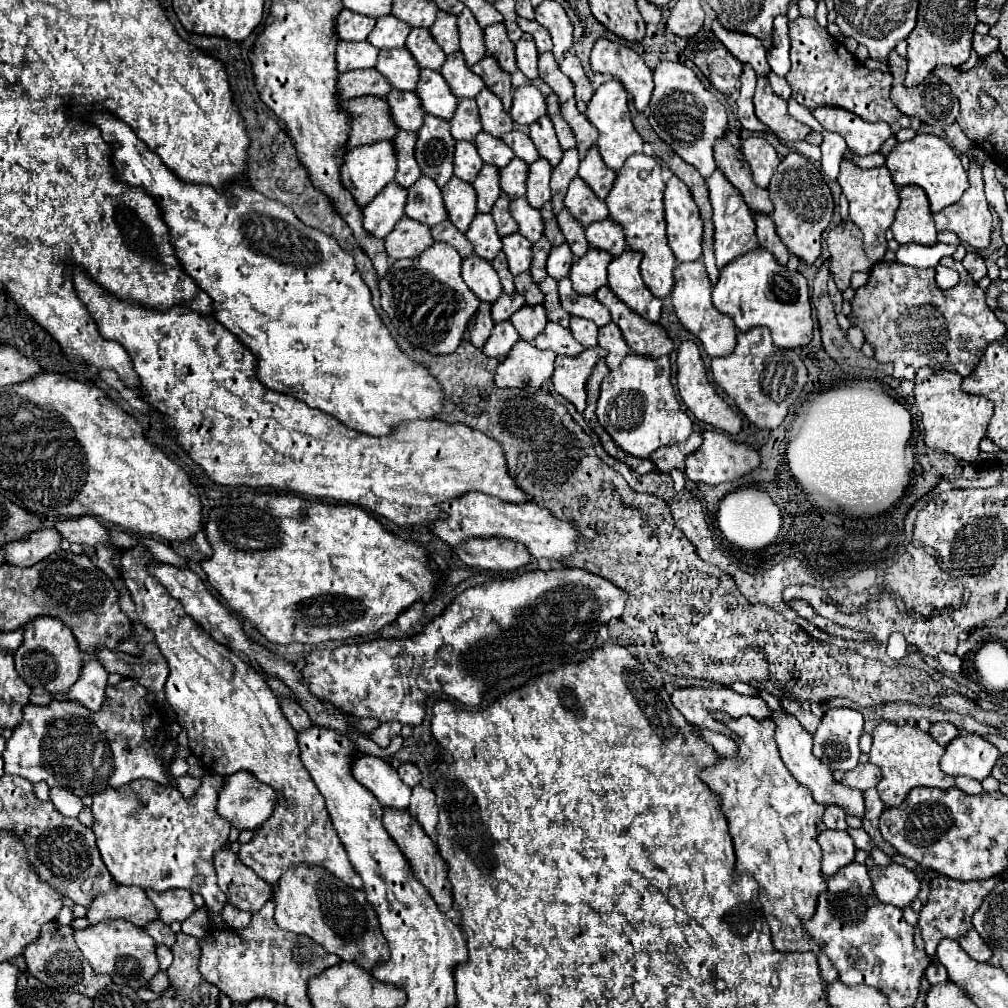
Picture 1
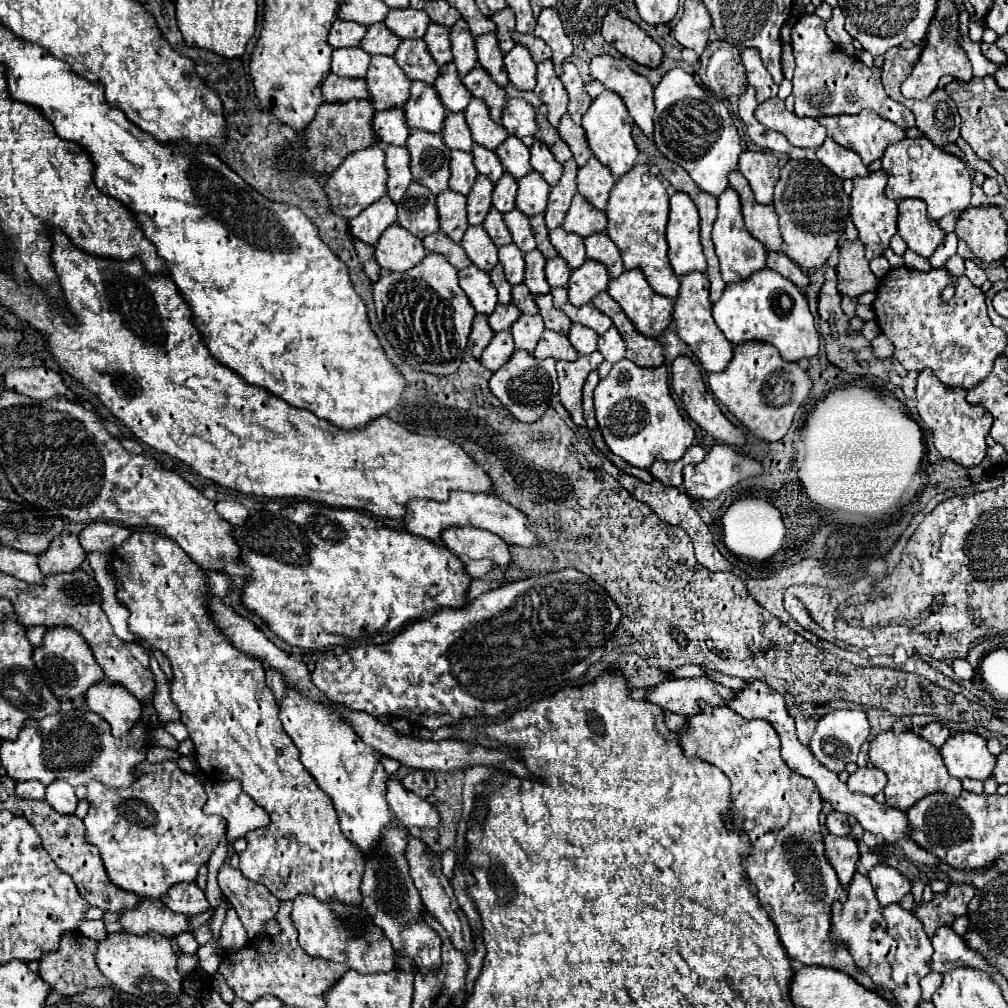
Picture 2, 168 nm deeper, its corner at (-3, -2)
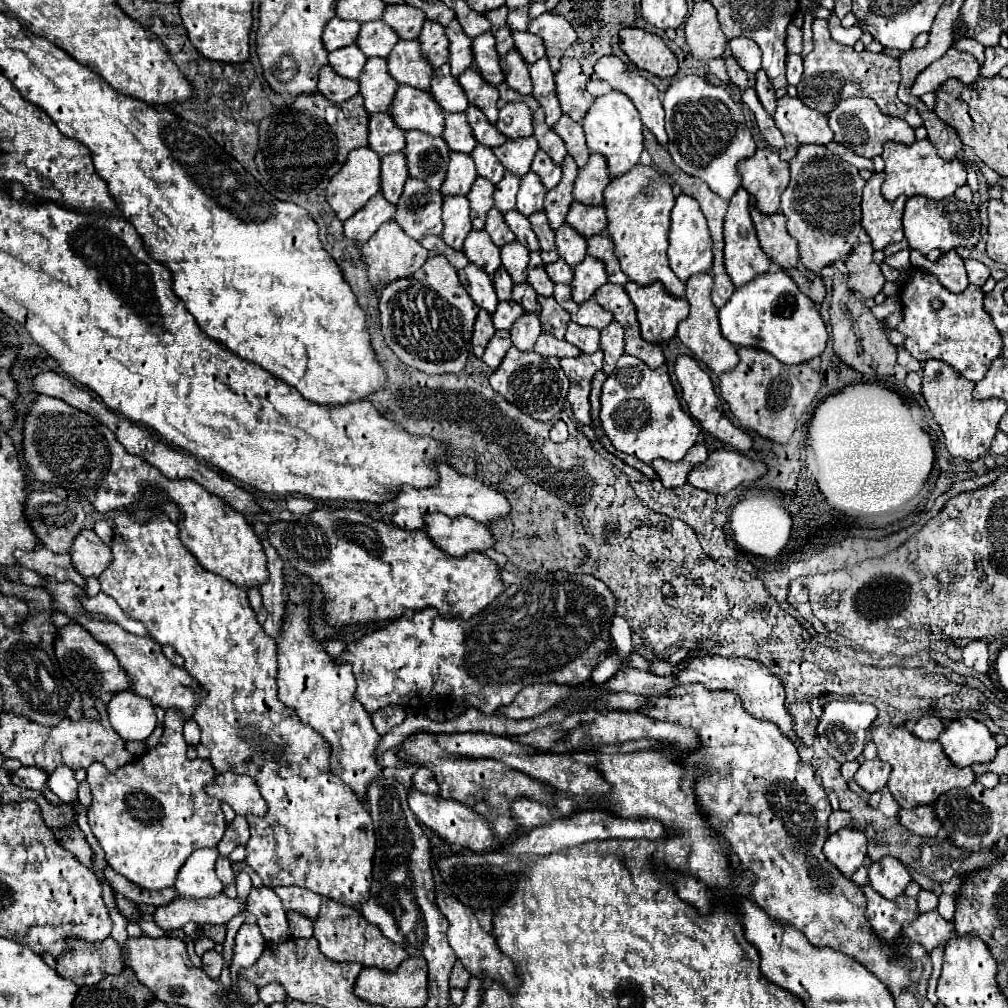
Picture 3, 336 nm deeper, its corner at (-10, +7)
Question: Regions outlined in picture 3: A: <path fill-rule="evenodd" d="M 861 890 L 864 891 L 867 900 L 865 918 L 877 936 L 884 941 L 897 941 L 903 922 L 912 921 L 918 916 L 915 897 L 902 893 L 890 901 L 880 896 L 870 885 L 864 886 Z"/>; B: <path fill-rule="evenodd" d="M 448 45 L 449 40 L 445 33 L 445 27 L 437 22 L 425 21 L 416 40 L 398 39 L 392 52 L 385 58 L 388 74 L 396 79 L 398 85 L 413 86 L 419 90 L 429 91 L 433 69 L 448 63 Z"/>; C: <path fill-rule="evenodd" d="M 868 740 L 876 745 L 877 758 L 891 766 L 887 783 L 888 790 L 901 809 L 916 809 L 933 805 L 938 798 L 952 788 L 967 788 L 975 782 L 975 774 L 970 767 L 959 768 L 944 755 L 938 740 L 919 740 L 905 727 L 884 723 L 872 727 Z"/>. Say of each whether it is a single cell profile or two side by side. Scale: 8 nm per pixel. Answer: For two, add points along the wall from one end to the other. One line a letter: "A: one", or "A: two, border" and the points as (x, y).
A: one
B: two, border (418, 39), (421, 54), (433, 68)
C: one

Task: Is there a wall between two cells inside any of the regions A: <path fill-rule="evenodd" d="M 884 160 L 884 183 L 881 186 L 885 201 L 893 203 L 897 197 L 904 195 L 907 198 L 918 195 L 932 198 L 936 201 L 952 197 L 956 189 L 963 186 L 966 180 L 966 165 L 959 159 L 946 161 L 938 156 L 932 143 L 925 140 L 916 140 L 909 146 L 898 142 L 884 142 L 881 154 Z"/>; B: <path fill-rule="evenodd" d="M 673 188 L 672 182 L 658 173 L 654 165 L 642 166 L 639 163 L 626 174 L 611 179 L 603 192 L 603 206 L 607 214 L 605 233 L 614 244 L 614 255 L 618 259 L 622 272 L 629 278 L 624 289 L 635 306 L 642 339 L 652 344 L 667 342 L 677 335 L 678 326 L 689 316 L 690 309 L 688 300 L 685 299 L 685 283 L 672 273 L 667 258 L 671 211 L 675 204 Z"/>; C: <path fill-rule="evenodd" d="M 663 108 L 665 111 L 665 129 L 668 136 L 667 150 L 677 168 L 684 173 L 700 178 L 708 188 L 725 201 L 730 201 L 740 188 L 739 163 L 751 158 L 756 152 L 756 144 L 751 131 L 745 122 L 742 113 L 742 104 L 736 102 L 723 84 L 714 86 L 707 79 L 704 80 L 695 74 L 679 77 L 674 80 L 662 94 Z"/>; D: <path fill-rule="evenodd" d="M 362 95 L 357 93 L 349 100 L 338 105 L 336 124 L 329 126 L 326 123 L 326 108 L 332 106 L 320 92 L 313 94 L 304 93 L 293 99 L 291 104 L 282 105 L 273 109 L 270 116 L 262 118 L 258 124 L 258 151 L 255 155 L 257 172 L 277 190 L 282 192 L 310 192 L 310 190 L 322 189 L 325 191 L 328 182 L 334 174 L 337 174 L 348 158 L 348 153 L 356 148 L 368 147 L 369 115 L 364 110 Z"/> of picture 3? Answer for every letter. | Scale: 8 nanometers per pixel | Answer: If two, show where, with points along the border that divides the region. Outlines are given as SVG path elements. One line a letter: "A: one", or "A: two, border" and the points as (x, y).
A: one
B: two, border (629, 281), (635, 281), (639, 285), (658, 281), (670, 294), (684, 297)
C: one
D: one

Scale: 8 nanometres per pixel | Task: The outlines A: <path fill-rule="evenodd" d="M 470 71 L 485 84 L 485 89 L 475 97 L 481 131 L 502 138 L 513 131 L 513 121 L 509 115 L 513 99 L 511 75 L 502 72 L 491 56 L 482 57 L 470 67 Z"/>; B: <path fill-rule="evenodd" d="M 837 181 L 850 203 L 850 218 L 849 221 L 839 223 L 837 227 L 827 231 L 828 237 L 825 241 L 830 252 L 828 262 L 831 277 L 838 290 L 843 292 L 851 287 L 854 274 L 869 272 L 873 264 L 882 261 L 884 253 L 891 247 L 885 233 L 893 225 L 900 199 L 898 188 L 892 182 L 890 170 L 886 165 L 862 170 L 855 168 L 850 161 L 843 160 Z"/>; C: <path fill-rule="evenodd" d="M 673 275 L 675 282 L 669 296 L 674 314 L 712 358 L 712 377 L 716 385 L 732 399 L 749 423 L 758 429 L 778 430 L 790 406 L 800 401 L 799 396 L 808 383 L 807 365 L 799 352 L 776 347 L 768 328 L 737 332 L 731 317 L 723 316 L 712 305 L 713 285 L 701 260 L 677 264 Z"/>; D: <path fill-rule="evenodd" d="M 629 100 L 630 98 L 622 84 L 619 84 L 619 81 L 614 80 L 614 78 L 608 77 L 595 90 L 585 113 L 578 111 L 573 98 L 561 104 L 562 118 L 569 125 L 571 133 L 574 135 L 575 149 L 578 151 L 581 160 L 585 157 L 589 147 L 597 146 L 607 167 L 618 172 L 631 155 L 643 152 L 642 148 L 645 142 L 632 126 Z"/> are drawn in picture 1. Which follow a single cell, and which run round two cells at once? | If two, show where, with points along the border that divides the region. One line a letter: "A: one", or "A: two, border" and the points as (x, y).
A: two, border (485, 88), (489, 88), (499, 98), (501, 106), (508, 112)
B: two, border (849, 221), (852, 221), (861, 232), (864, 254), (872, 264)
C: two, border (737, 332), (733, 350), (726, 356), (712, 358)
D: two, border (584, 113), (586, 119), (597, 131), (595, 145)

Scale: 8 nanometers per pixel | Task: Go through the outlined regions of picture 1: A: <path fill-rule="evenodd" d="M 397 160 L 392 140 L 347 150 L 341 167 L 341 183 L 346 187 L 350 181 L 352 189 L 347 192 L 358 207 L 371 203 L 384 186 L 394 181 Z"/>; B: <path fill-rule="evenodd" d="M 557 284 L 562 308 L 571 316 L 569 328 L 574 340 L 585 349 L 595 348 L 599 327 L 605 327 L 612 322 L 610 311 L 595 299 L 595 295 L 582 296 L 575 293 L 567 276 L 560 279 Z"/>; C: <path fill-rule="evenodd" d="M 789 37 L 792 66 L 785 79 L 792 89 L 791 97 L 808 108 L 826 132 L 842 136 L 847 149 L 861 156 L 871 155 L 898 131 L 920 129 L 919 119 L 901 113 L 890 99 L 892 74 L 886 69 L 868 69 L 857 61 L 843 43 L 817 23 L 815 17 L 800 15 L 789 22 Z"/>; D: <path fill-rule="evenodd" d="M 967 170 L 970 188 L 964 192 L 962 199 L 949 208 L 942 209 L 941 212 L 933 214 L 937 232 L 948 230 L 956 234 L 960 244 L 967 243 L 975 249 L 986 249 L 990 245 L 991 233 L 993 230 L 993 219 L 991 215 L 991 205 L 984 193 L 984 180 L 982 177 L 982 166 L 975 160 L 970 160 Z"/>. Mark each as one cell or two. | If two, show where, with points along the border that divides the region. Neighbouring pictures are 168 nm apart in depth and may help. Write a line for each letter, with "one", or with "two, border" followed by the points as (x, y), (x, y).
A: one
B: two, border (571, 316), (575, 315), (591, 320), (598, 328)
C: two, border (811, 111), (825, 105), (838, 106), (866, 120), (884, 121), (894, 134)
D: one

